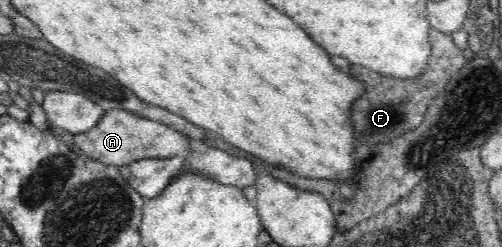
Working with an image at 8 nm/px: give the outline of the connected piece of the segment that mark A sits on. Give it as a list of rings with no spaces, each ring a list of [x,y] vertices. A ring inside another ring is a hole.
[[[113,108],[106,111],[98,126],[75,135],[72,141],[74,146],[80,146],[80,152],[88,158],[100,161],[106,166],[124,166],[139,160],[152,158],[171,158],[174,156],[186,157],[190,154],[190,138],[162,122],[146,120],[136,113],[122,108]],[[120,120],[120,122],[118,122]]]

